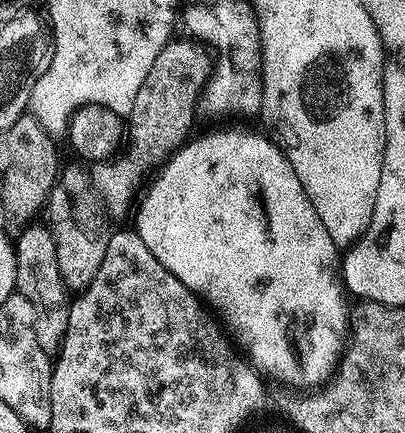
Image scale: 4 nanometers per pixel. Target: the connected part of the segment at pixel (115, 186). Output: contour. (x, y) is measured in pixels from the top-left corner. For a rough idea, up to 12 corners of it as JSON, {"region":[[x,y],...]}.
{"region":[[162,46],[118,155],[91,165],[109,213],[189,139],[214,56]]}

